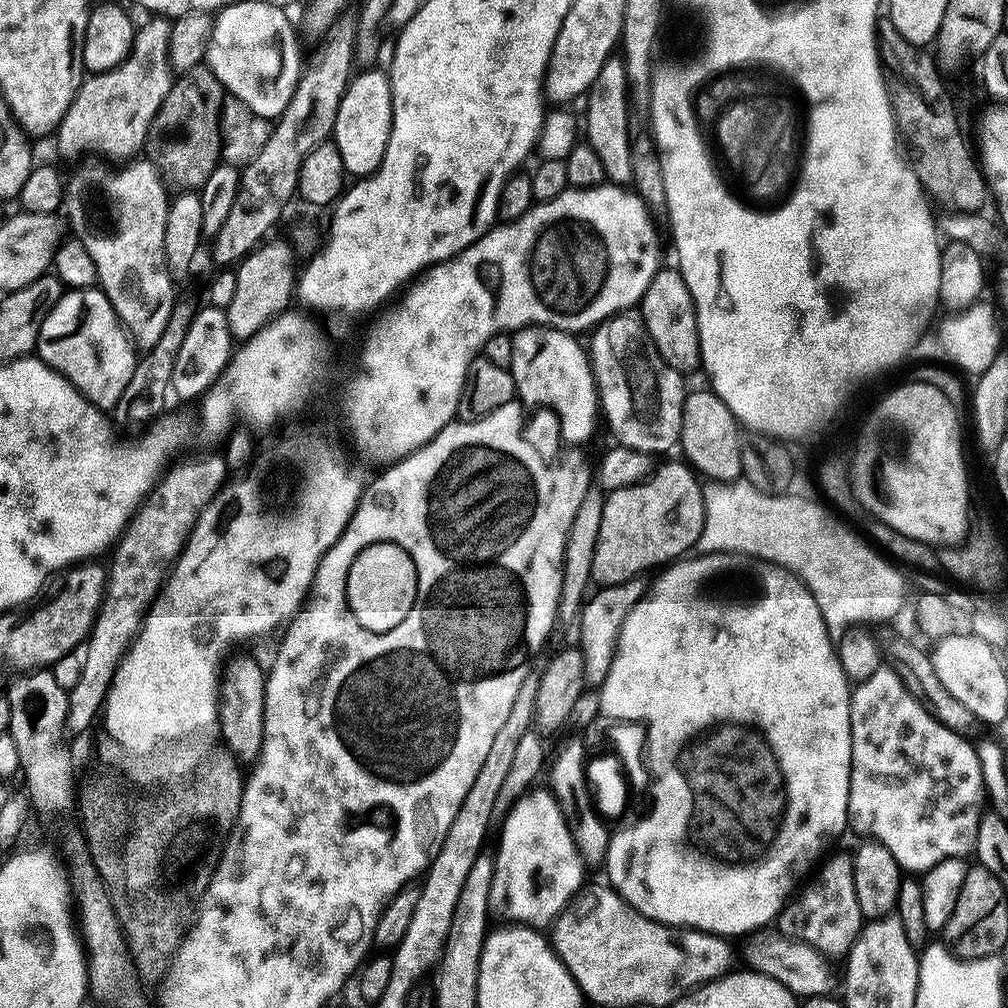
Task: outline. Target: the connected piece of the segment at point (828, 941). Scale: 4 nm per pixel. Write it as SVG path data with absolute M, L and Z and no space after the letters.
M846 855L832 856L826 860L819 865L815 875L803 885L805 888L804 893L803 888L799 893L800 900L793 899L784 905L778 917L778 924L781 924L779 927L783 935L808 944L825 957L843 957L860 935L862 927L858 894L854 890L852 877L852 859Z

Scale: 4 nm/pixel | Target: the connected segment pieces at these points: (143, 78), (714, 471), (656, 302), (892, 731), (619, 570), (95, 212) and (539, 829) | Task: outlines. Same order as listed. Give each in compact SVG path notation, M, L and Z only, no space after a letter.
M148 18L148 20L143 25L142 23L137 27L136 37L132 43L132 52L128 57L126 57L123 62L120 63L116 68L111 68L105 72L97 72L95 74L89 75L87 79L83 81L80 85L80 89L76 92L75 98L72 100L72 105L68 108L68 113L61 118L58 125L58 131L55 133L56 141L60 147L59 155L63 156L76 156L79 152L102 152L106 156L120 156L123 152L132 152L128 154L136 154L136 152L145 147L147 138L148 138L148 128L152 125L152 119L154 114L158 114L158 110L162 106L162 102L166 98L166 94L174 83L174 69L172 62L169 59L168 47L170 46L170 36L172 25L167 19L164 18Z
M711 390L689 391L684 398L682 426L680 427L679 451L684 451L683 459L701 477L709 476L712 482L735 482L741 479L740 442L741 433L736 433L736 415Z
M661 267L650 286L644 291L644 298L638 305L639 315L644 322L648 337L654 342L658 354L677 372L687 373L687 368L697 367L700 361L700 335L696 321L696 307L690 290L679 267Z
M881 666L873 676L851 689L852 769L848 818L851 827L864 835L861 837L886 846L901 869L923 874L946 858L964 858L975 849L976 830L982 815L980 798L985 797L986 789L973 741L964 740L968 738L941 724L909 688L900 681L898 673Z
M677 460L662 465L660 469L657 467L636 484L607 493L602 510L602 526L598 526L598 542L594 546L592 578L597 585L621 584L637 579L644 574L640 572L679 561L697 547L704 525L704 488L699 484L701 481L697 473L687 463Z
M140 158L129 159L132 161L121 168L88 164L78 169L67 177L63 207L66 212L68 208L75 239L86 246L94 262L100 291L112 304L133 345L147 350L162 338L174 303L173 277L164 260L170 192L151 160L136 159Z
M528 790L516 800L502 820L504 829L500 832L500 849L494 852L496 869L492 875L491 903L493 905L504 904L505 914L512 919L509 921L519 922L521 925L540 930L543 929L543 924L551 925L560 915L561 910L580 891L585 883L586 865L576 848L568 824L564 821L564 815L561 814L556 804L556 797L548 790L534 791Z

